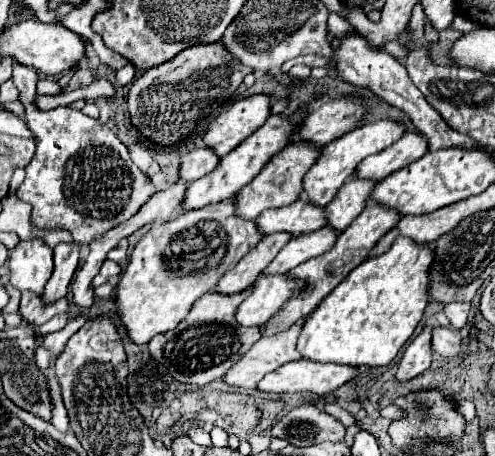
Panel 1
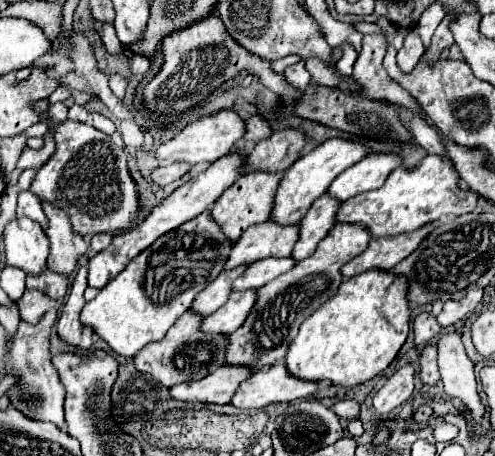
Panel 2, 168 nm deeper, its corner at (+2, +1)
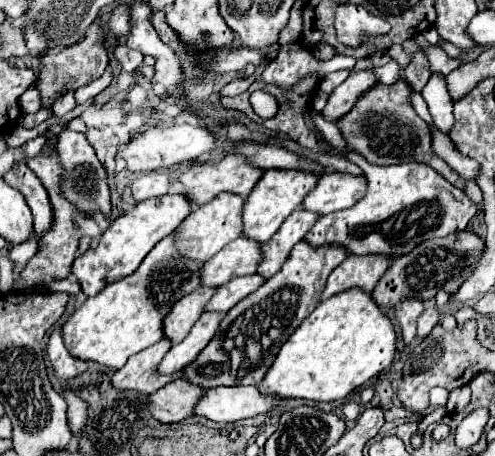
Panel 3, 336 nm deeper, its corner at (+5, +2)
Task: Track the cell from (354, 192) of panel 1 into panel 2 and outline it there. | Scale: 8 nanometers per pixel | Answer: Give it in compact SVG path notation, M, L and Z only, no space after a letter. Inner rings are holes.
M322 195L320 199L316 199L316 203L310 207L308 215L300 221L300 239L292 253L294 259L302 261L308 255L312 255L312 251L316 251L316 245L320 241L324 241L328 231L338 223L336 213L338 213L340 205L342 205L342 201L332 195Z

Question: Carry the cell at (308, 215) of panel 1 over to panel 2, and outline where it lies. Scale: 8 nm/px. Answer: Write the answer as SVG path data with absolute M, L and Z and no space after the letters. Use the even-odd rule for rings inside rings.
M272 219L264 223L256 223L240 235L236 245L232 247L232 255L228 257L226 269L238 267L242 263L254 263L264 257L288 257L300 237L300 225L280 225Z

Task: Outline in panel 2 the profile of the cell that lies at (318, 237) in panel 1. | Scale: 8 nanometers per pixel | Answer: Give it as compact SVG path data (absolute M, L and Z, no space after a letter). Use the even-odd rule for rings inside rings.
M266 257L260 259L258 263L252 263L244 275L240 275L234 281L234 291L240 289L260 289L264 283L276 279L278 275L282 275L284 271L292 269L296 263L294 257L282 257L282 259L274 259L274 257Z

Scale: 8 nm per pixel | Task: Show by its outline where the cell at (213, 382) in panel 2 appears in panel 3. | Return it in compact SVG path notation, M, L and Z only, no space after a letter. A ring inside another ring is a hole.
M185 378L173 380L159 388L149 396L149 412L157 422L175 424L189 416L193 416L193 406L197 398L201 398L205 390L197 390L197 386L189 386Z

